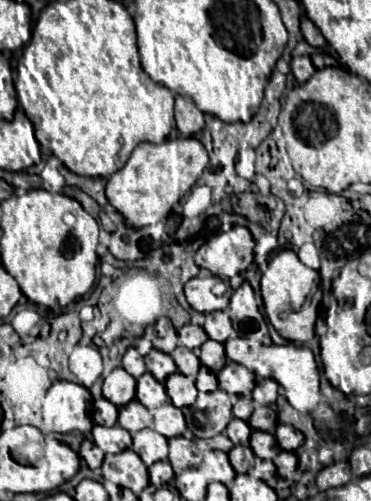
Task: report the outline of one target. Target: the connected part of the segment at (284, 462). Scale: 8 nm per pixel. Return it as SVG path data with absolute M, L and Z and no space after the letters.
M282 451L282 453L276 457L276 469L278 469L280 475L284 475L284 479L288 479L288 477L294 473L296 463L298 463L298 459L296 459L294 453Z

